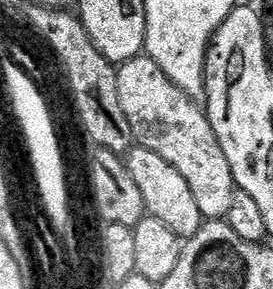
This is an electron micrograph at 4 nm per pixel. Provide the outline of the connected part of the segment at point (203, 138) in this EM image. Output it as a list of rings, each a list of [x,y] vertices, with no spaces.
[[[147,56],[132,58],[129,62],[123,63],[117,69],[118,76],[118,101],[122,103],[122,112],[126,115],[126,120],[132,129],[132,137],[137,143],[146,148],[150,148],[150,152],[158,152],[158,156],[162,156],[162,160],[166,160],[166,164],[170,164],[180,175],[186,179],[186,184],[190,184],[190,193],[194,196],[194,201],[198,203],[198,212],[202,212],[205,220],[224,220],[227,219],[230,212],[230,200],[234,200],[238,189],[234,180],[234,172],[230,172],[230,163],[226,160],[226,155],[222,152],[222,144],[218,144],[218,136],[214,136],[214,128],[210,128],[210,120],[201,103],[195,98],[186,96],[186,92],[182,92],[182,88],[178,88],[174,84],[174,80],[170,80],[170,76],[166,76],[166,72],[162,72],[162,68],[158,68],[158,64],[154,64],[154,60]]]

